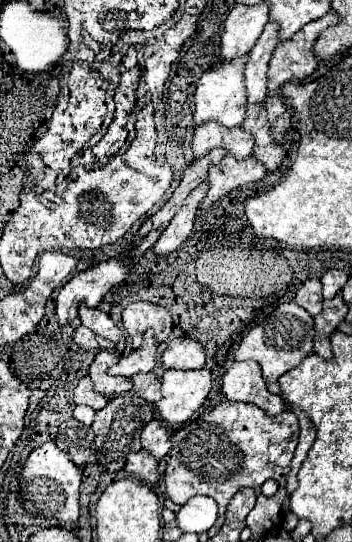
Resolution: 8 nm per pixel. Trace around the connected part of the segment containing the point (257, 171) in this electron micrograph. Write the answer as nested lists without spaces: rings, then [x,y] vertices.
[[[224,156],[220,164],[210,166],[208,180],[206,180],[208,196],[214,194],[218,198],[220,194],[216,194],[216,192],[222,192],[222,194],[232,192],[238,186],[262,180],[264,174],[266,174],[266,168],[254,156],[250,156],[248,160],[242,160],[242,162],[234,160],[232,156]]]

